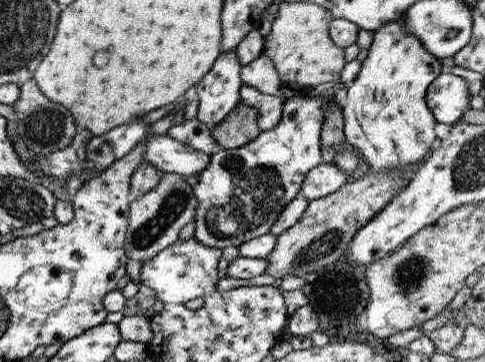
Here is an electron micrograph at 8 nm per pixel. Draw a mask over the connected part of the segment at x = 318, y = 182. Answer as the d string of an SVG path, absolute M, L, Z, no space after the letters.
M319 163L305 177L300 192L302 197L305 197L308 201L313 201L313 199L321 199L321 197L335 193L345 183L348 183L347 177L335 163Z

